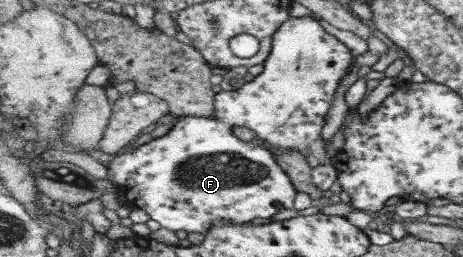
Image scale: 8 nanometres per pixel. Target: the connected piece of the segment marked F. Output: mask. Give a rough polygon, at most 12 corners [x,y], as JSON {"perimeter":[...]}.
{"perimeter":[[312,16],[214,116],[111,157],[164,229],[271,219],[298,190],[275,150],[321,164],[353,53]]}

